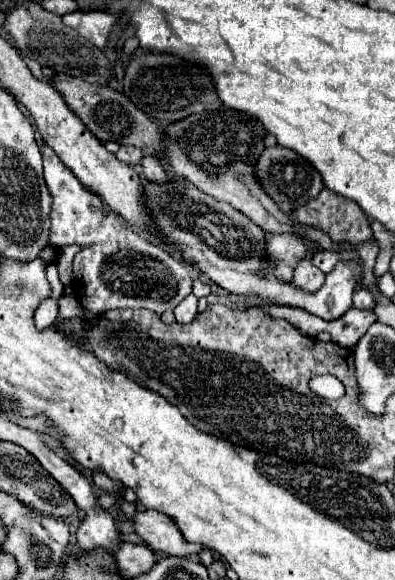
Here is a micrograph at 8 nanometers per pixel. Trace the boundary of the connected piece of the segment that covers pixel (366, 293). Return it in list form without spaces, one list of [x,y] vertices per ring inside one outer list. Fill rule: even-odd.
[[[366,288],[356,289],[354,291],[352,301],[353,306],[356,306],[356,308],[364,308],[364,310],[374,308],[374,294]]]

